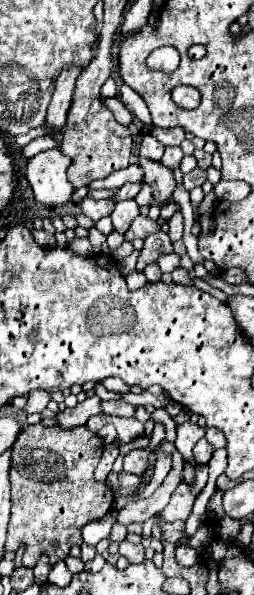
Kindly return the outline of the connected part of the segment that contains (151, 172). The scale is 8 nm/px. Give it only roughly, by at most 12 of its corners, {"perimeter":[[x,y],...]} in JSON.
{"perimeter":[[140,158],[144,182],[158,202],[168,202],[176,180],[162,162]]}

